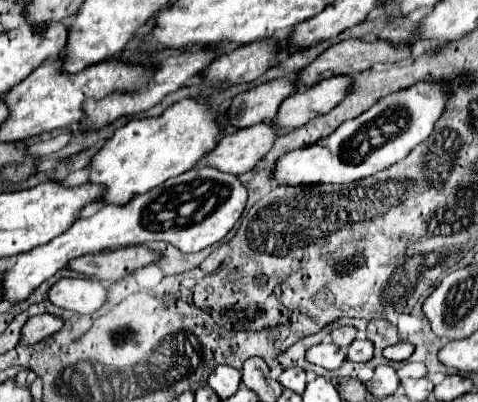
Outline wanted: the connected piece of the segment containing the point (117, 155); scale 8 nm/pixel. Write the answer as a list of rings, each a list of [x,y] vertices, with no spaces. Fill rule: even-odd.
[[[183,99],[157,119],[131,119],[125,127],[119,127],[89,163],[91,173],[87,181],[105,187],[103,197],[97,197],[95,203],[127,205],[135,195],[147,193],[155,185],[189,171],[207,149],[213,149],[221,135],[219,125],[215,125],[217,115],[203,99]]]

